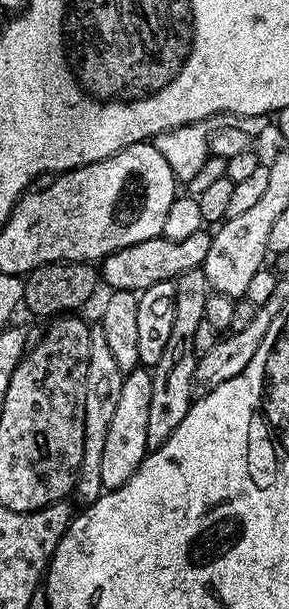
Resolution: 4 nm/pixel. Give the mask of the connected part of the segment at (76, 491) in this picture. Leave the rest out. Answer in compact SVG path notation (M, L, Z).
M101 325L90 326L90 343L88 344L88 380L84 388L84 456L80 456L80 468L72 491L80 506L87 506L95 502L102 495L102 453L104 453L104 439L108 437L108 427L112 424L116 407L120 401L120 388L124 371L116 364L112 351L105 342Z

